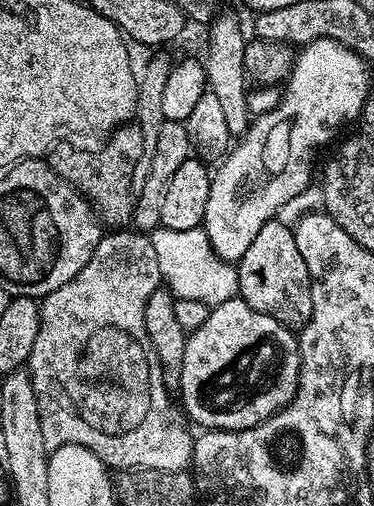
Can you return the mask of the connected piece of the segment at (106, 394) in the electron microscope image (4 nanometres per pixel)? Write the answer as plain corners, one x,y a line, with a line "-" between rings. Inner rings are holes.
124,227
119,231
108,231
103,234
90,261
69,283
63,284
57,291
50,292
40,303
39,329
36,340
26,364
34,387
40,415
40,426
47,452
58,447
82,445
93,451
102,459
104,465
112,471
131,471
133,469
152,469
162,471
183,472
189,468
193,455
194,435
182,421
173,421
176,413
170,403
171,394
164,381
164,369
161,367
157,353
149,343
146,333
145,309
150,295
161,286
162,275
158,264
158,255
154,252
154,243
147,233
133,231

